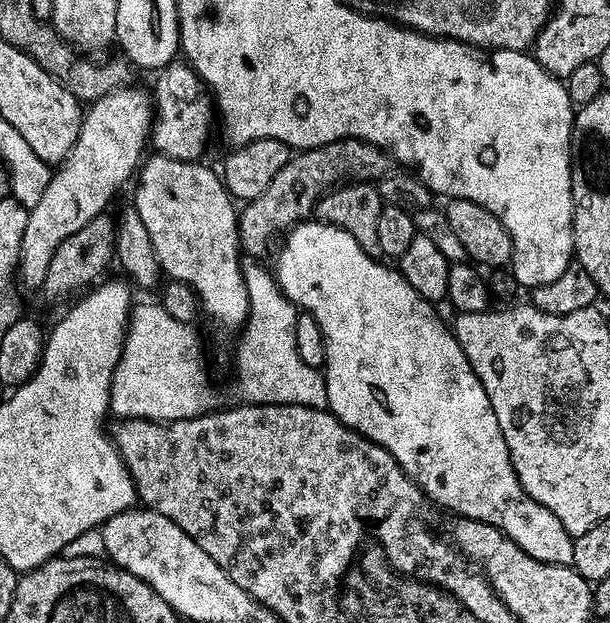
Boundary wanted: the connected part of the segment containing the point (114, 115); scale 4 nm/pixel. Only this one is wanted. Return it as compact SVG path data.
M121 86L106 94L102 98L91 101L87 105L80 122L78 142L70 150L70 154L53 171L52 177L42 198L33 208L28 209L28 221L26 230L22 230L22 246L20 247L20 263L18 265L18 280L28 288L43 289L46 270L50 270L50 258L54 258L54 250L70 238L70 234L76 234L86 226L95 216L101 215L104 208L116 196L116 191L137 175L145 155L144 144L149 143L152 130L152 117L154 115L154 100L144 88L137 86Z

